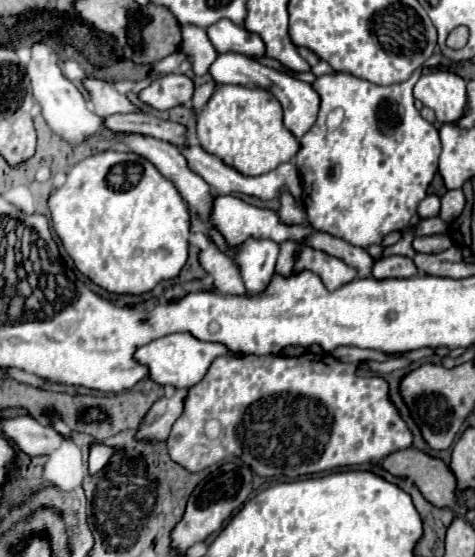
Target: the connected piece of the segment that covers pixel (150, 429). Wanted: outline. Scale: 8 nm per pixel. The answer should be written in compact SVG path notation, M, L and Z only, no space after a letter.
M188 388L176 390L172 398L160 398L150 412L146 414L144 422L140 424L138 430L138 438L144 440L152 440L152 442L160 442L166 440L174 422L180 418L180 414L184 412L184 398L188 396Z

